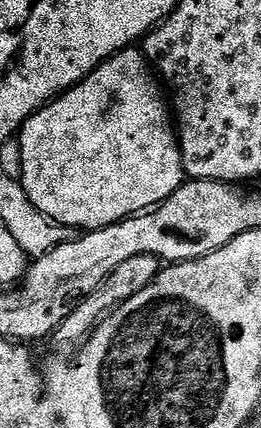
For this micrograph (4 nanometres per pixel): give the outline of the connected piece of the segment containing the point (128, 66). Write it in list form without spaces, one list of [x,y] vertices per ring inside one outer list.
[[[135,46],[123,48],[116,56],[110,56],[105,62],[101,62],[101,66],[97,66],[97,70],[90,72],[80,84],[73,86],[68,92],[63,93],[56,100],[51,100],[41,110],[34,112],[23,123],[17,139],[21,146],[21,183],[25,194],[29,194],[29,202],[33,202],[33,206],[37,206],[37,210],[45,213],[50,220],[63,224],[66,228],[94,230],[119,224],[123,220],[128,220],[130,216],[138,216],[141,212],[158,208],[185,182],[183,159],[179,153],[179,137],[176,125],[173,123],[172,109],[165,99],[164,89],[161,87],[156,73],[147,62],[147,57]]]

